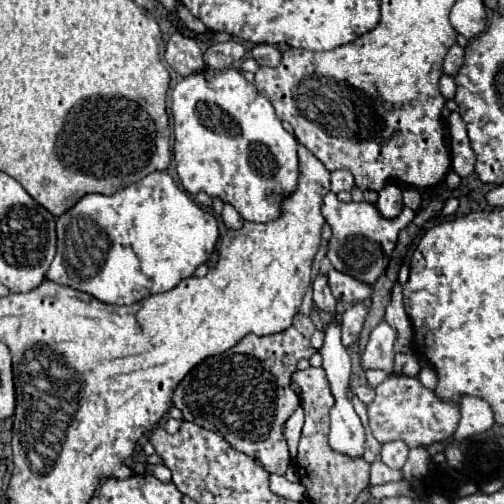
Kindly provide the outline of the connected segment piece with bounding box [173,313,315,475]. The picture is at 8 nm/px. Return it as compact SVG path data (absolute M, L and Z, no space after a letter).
M297 313L293 319L293 325L281 333L265 335L265 337L247 335L229 351L215 355L215 357L207 357L195 369L191 369L185 375L185 379L177 385L177 389L173 393L173 405L183 413L185 421L197 423L209 431L223 435L225 441L233 449L255 457L269 473L285 475L291 461L289 461L287 439L283 435L283 425L293 415L293 411L299 407L299 397L289 387L289 379L295 373L297 361L309 359L315 353L315 349L311 347L313 333L315 333L315 325L309 319L309 315Z

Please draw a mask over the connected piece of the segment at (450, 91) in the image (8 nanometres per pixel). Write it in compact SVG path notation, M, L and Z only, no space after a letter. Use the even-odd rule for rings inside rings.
M443 73L443 77L441 77L441 81L439 81L439 91L443 93L445 99L453 99L453 97L455 97L456 83L449 75L445 75L445 73Z

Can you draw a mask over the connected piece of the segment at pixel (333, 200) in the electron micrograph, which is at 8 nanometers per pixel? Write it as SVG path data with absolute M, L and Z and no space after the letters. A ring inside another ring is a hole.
M327 193L323 197L323 207L321 207L327 223L333 229L331 241L329 241L329 251L327 257L333 263L333 267L365 285L373 285L379 275L387 269L391 253L397 245L397 235L401 229L405 229L413 217L415 211L404 207L399 217L395 219L385 219L377 211L375 205L371 203L341 203L335 193Z

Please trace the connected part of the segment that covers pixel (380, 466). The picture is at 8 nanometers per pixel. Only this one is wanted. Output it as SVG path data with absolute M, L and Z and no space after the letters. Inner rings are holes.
M375 459L373 463L371 463L371 477L373 477L373 483L389 483L389 481L393 481L393 479L403 479L403 475L401 475L401 471L395 471L395 469L389 469L381 459Z

